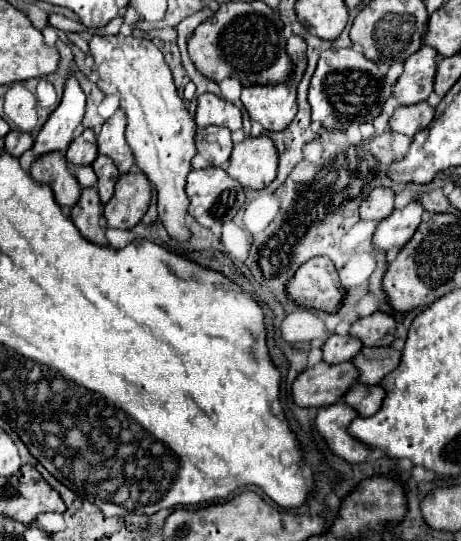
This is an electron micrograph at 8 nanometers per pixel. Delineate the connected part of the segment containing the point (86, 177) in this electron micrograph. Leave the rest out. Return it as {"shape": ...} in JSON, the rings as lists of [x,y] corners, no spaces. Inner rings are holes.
{"shape":[[[73,166],[73,172],[75,172],[75,178],[77,178],[77,182],[79,182],[81,188],[95,186],[97,176],[95,176],[95,172],[93,172],[91,166],[87,166],[87,168],[75,168],[75,166]]]}

